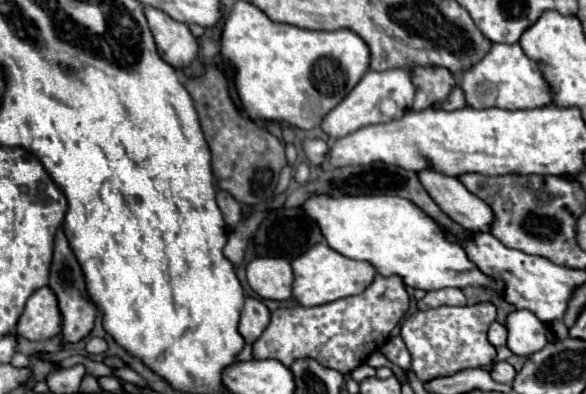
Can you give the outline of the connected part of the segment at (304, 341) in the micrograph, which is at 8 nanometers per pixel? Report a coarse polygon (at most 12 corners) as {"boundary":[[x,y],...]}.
{"boundary":[[397,276],[353,298],[279,308],[253,358],[317,358],[341,374],[409,306]]}

